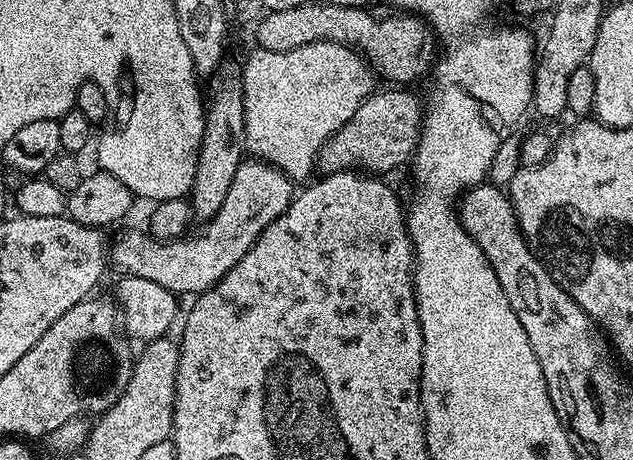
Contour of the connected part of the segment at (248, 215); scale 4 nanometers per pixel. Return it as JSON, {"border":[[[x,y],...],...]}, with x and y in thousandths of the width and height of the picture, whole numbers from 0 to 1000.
{"border":[[[408,343],[385,346],[374,378],[368,378],[368,404],[362,404],[362,422],[355,430],[355,439],[349,439],[349,457],[343,457],[338,474],[319,489],[321,504],[311,507],[310,513],[297,509],[280,522],[248,522],[232,500],[194,504],[174,533],[174,580],[183,583],[183,593],[196,600],[235,604],[235,613],[248,613],[248,622],[261,622],[261,630],[278,639],[327,635],[343,613],[349,613],[349,604],[355,596],[362,596],[362,587],[368,587],[368,578],[374,578],[374,570],[381,570],[381,561],[387,561],[387,552],[393,552],[393,543],[406,526],[406,517],[412,517],[419,491],[425,491],[425,483],[436,478],[460,446],[463,424],[460,398],[463,398],[461,385],[452,383],[442,365],[420,357]]]}

